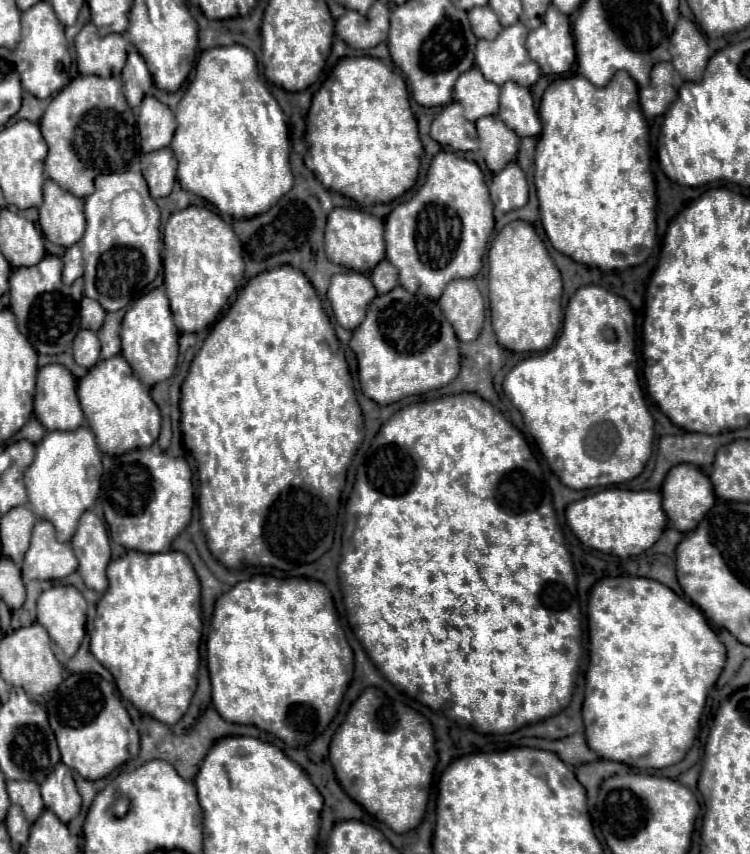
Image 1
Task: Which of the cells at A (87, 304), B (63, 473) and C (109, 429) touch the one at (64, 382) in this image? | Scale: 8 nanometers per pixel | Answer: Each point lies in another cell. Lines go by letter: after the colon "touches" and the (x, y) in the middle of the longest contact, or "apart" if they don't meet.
A: apart
B: touches (64, 430)
C: touches (77, 396)

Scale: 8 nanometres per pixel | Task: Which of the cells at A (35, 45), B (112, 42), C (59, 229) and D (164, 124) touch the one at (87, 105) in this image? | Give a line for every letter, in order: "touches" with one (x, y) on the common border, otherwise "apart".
A: touches (60, 91)
B: touches (100, 76)
C: touches (64, 189)
D: touches (136, 121)

